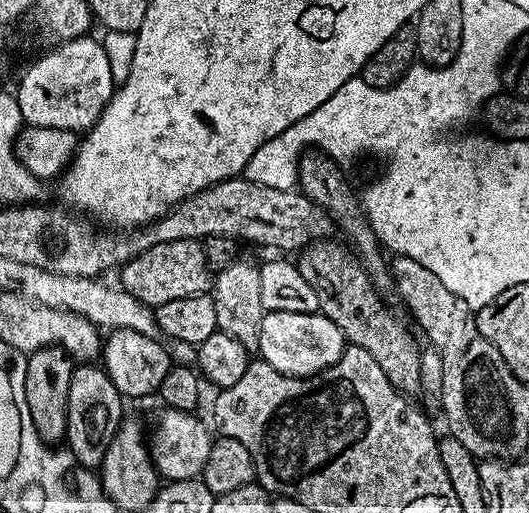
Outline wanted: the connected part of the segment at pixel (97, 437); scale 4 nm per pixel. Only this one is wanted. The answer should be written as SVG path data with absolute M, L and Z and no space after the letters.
M82 362L75 367L72 382L68 386L66 440L68 445L70 444L69 455L83 468L97 469L106 457L110 443L114 441L114 435L120 431L120 425L124 420L122 403L124 403L122 393L118 391L109 374L97 363Z

